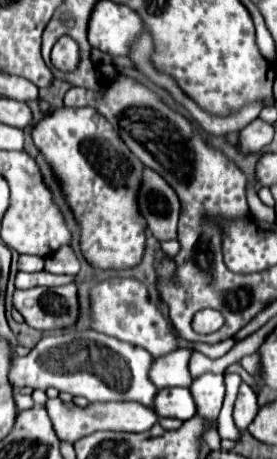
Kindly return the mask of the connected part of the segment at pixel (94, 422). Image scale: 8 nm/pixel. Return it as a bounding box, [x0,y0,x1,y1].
[46,399,156,443]

